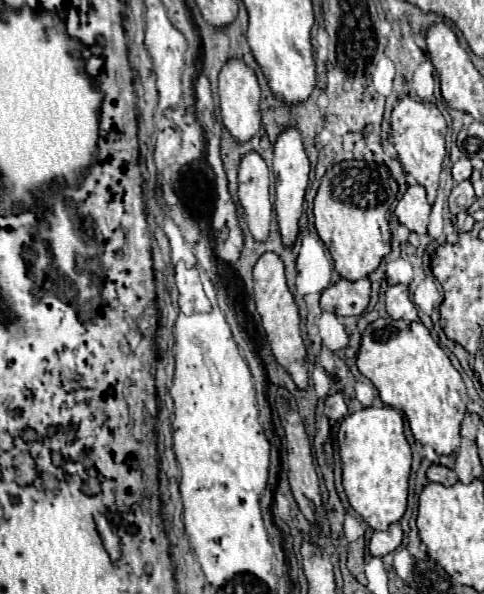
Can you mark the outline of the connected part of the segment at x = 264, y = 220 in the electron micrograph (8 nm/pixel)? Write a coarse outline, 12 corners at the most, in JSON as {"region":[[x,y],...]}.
{"region":[[255,152],[241,160],[237,196],[255,242],[269,236],[269,170]]}

